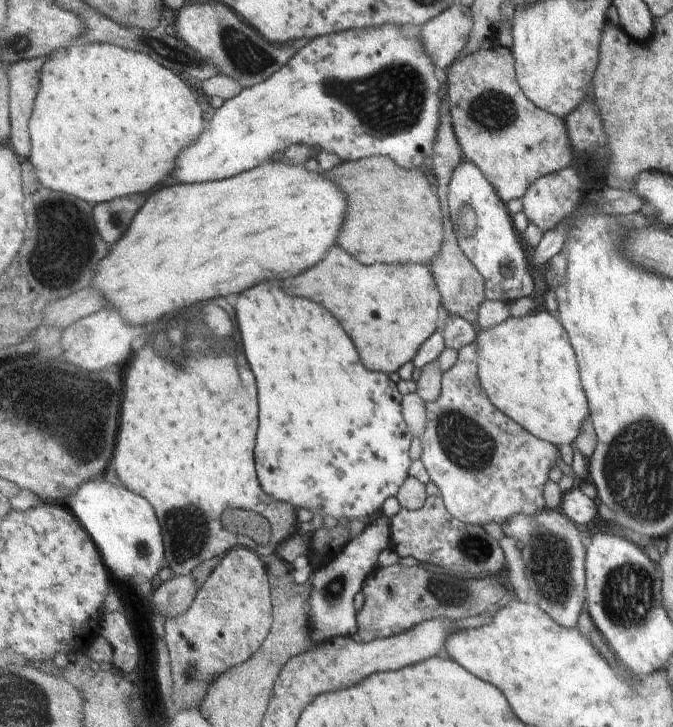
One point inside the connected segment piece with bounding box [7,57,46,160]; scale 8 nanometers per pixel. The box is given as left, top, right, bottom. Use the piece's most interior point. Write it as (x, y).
(25, 83)

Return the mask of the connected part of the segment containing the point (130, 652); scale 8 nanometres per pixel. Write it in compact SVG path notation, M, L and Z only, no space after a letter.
M105 612L101 622L101 629L98 632L105 637L115 651L112 664L122 671L133 672L139 666L139 646L135 642L135 636L131 632L128 616L122 612Z

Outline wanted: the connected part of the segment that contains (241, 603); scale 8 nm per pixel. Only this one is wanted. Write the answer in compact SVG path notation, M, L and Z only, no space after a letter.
M247 547L229 551L200 588L185 614L165 620L164 640L173 662L174 692L169 705L189 709L207 696L207 688L225 671L242 665L258 650L274 626L274 605L267 567Z

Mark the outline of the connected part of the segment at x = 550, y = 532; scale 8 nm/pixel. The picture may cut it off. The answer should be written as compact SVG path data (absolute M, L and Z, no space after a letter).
M542 508L536 515L515 515L503 521L501 528L505 534L521 544L522 559L525 561L526 575L530 586L529 600L538 604L549 616L563 627L576 629L581 612L586 608L586 549L581 543L585 534L582 527L575 524L560 510Z

